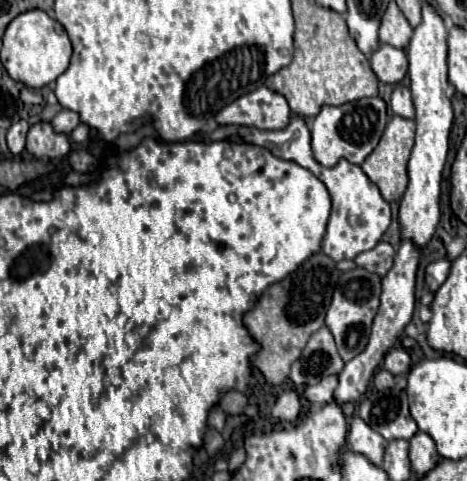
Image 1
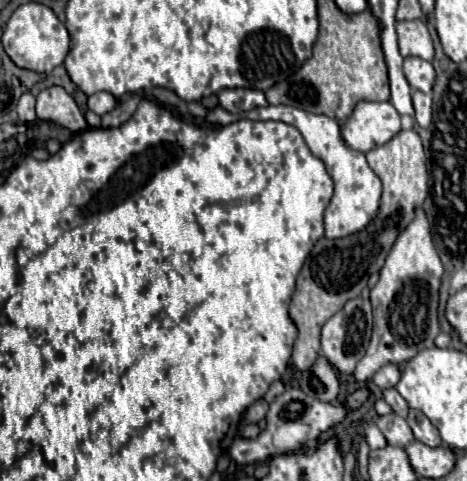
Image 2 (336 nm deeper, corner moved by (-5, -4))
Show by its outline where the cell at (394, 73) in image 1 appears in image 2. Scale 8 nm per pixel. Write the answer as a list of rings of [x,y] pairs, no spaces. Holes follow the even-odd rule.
[[[404,58],[404,74],[408,78],[408,84],[414,90],[420,90],[424,94],[432,92],[432,84],[436,82],[436,72],[432,62],[420,60],[420,58]]]

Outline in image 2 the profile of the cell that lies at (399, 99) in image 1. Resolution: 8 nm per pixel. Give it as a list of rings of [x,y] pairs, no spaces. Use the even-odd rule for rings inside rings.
[[[414,90],[412,94],[414,100],[414,110],[416,110],[416,122],[422,128],[428,128],[428,124],[432,122],[432,98],[424,92]]]

